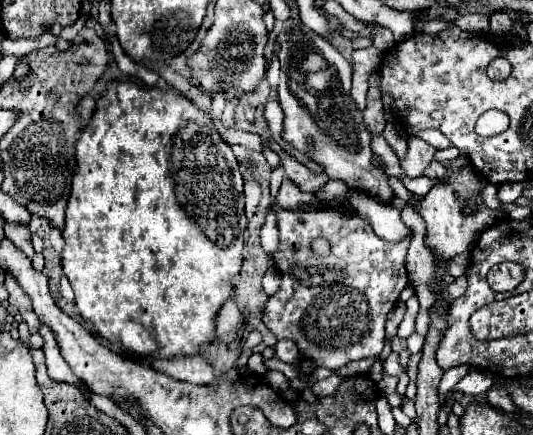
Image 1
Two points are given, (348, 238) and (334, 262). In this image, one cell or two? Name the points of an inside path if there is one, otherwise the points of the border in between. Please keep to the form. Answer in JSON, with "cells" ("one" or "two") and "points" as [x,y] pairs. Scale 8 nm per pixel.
{"cells":"one","points":[[336,260]]}

